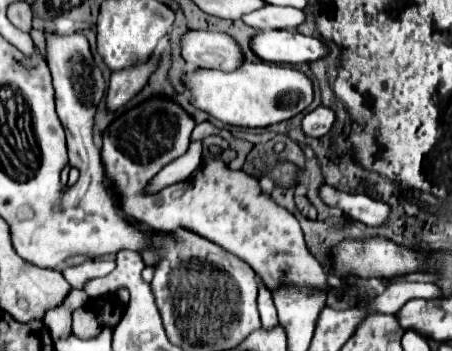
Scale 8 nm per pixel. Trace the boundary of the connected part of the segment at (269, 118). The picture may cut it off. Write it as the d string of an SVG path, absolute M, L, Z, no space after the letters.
M245 62L233 72L185 70L181 72L181 82L189 90L191 106L223 124L243 128L265 128L285 122L303 112L313 100L311 80L303 72L271 62Z

